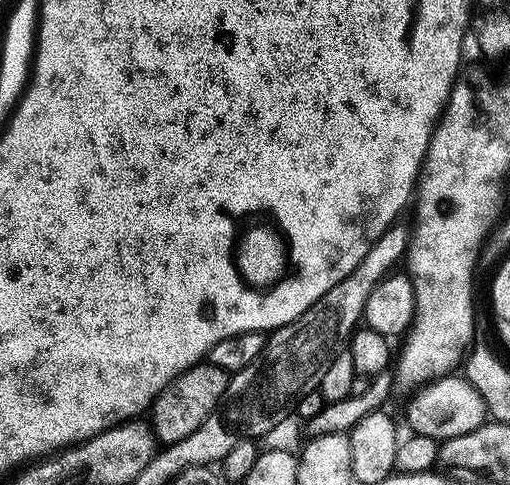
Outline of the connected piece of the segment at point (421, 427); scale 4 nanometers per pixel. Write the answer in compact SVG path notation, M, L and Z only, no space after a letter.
M454 376L439 377L413 390L414 398L406 405L406 421L415 434L430 436L441 443L452 437L468 435L468 431L476 431L476 427L486 424L488 414L484 399L465 376Z

